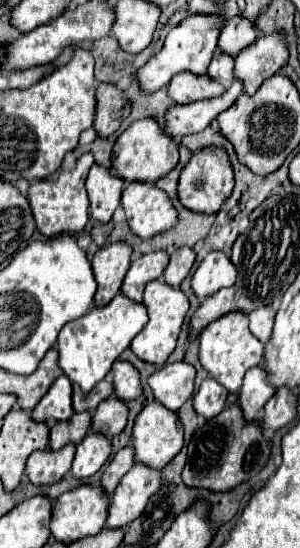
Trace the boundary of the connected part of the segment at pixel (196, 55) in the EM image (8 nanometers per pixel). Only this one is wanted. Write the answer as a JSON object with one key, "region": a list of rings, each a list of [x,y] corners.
{"region":[[[188,16],[184,24],[178,24],[168,32],[164,48],[154,54],[140,70],[138,80],[146,92],[154,92],[162,86],[166,86],[174,74],[180,74],[184,70],[190,70],[194,74],[204,74],[208,70],[208,64],[216,50],[216,40],[220,38],[220,28],[224,28],[224,20],[220,16]]]}

